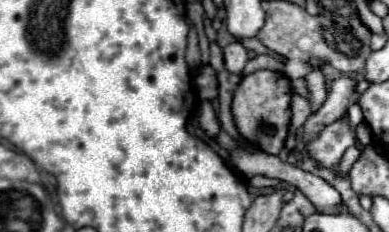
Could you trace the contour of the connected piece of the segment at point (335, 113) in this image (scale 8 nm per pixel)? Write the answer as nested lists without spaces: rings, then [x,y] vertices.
[[[339,77],[333,81],[323,107],[307,119],[303,141],[311,141],[321,131],[321,127],[337,121],[347,111],[353,85],[355,85],[355,79],[349,79],[349,77]]]

